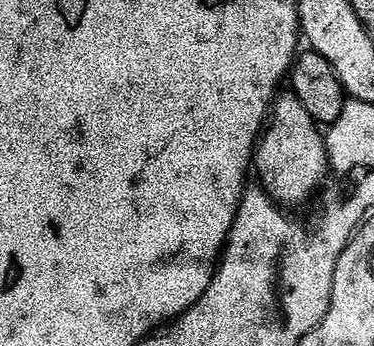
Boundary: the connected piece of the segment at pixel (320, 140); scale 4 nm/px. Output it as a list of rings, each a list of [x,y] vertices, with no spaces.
[[[292,93],[279,94],[274,100],[270,118],[263,130],[262,138],[256,148],[256,154],[252,164],[253,170],[258,171],[258,179],[261,190],[265,191],[275,203],[283,208],[298,207],[306,203],[310,198],[317,196],[323,190],[324,184],[330,174],[330,158],[326,152],[326,137],[323,128],[315,123],[314,119],[300,105],[300,97]]]

